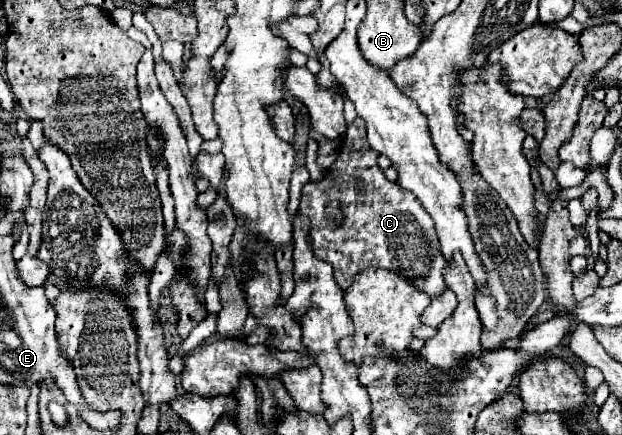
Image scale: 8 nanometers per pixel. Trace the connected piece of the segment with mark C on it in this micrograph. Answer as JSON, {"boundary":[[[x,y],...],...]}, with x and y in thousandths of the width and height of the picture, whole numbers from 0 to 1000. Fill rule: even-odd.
{"boundary":[[[574,267],[571,280],[558,290],[545,359],[526,391],[523,409],[510,423],[487,428],[481,487],[500,501],[497,533],[503,584],[535,607],[539,644],[548,667],[558,667],[574,630],[590,616],[622,616],[648,639],[658,639],[658,648],[690,685],[709,680],[719,667],[719,602],[706,575],[696,506],[664,446],[645,437],[616,405],[606,382],[606,359],[609,354],[600,354],[587,317],[587,280]],[[532,460],[548,464],[548,515],[526,492],[526,469]]]}

